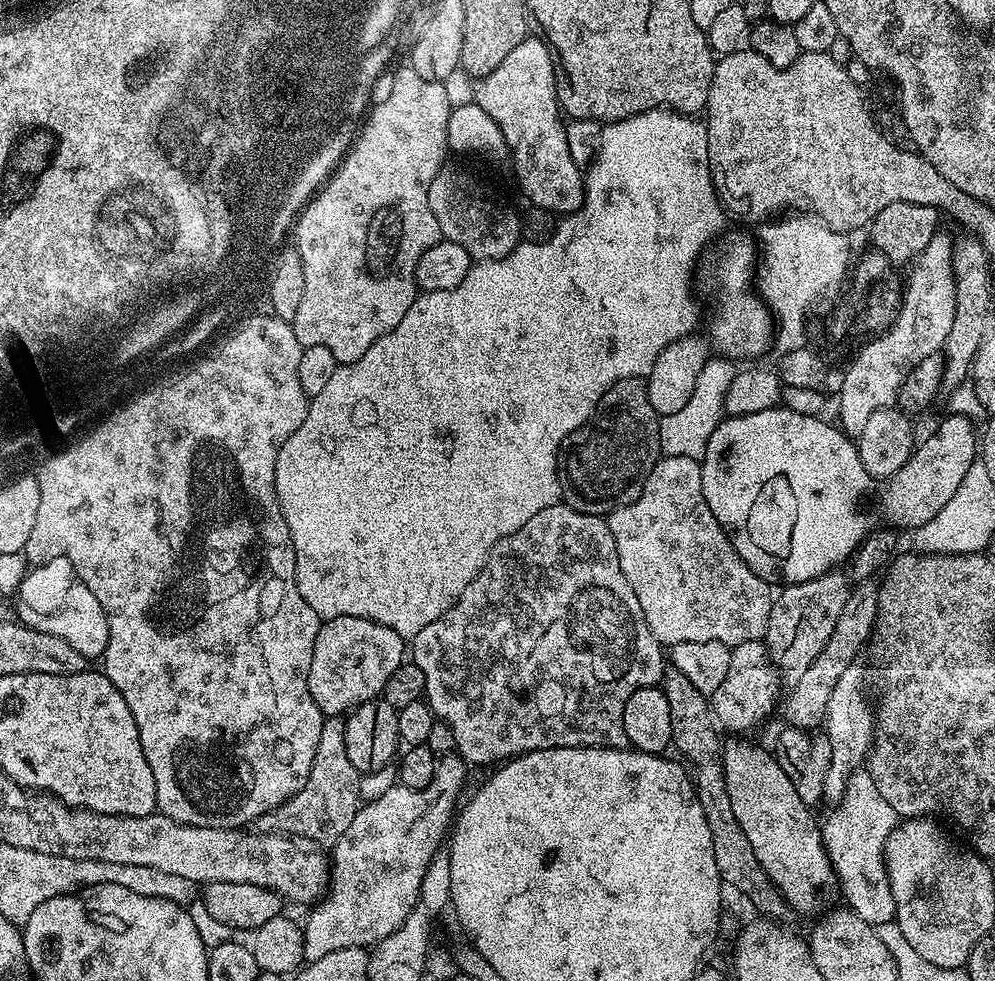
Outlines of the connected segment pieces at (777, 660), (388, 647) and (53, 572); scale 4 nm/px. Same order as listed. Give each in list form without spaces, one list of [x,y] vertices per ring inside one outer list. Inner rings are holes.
[[[833,570],[818,578],[790,584],[779,590],[781,592],[775,593],[770,606],[768,629],[764,631],[762,643],[777,669],[785,677],[795,678],[808,669],[810,662],[822,654],[826,642],[830,642],[830,634],[834,634],[834,625],[842,614],[842,606],[846,606],[850,580],[840,570]]]
[[[339,616],[321,623],[314,654],[310,658],[308,685],[314,702],[325,717],[345,714],[381,695],[390,676],[406,660],[406,640],[390,626],[382,626],[361,616]]]
[[[64,556],[29,567],[14,593],[14,599],[19,623],[70,642],[70,646],[74,646],[74,650],[78,650],[85,661],[99,661],[103,657],[108,645],[108,615]]]

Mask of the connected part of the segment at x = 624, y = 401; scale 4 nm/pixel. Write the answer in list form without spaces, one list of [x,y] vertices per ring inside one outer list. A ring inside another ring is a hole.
[[[635,376],[611,384],[602,394],[596,413],[575,433],[567,448],[560,478],[563,503],[582,514],[607,517],[609,512],[637,500],[644,489],[644,479],[662,456],[660,417],[650,406],[647,383]]]

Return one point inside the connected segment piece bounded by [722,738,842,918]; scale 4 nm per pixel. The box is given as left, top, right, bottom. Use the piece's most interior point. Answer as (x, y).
(786, 839)

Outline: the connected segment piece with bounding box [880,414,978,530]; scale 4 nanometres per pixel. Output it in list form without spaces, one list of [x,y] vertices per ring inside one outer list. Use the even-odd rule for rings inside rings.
[[[955,414],[945,415],[945,420],[937,426],[924,441],[915,445],[911,458],[890,477],[887,477],[884,489],[880,492],[880,504],[884,507],[884,516],[889,525],[897,529],[921,528],[950,498],[954,490],[962,484],[972,464],[978,460],[978,428],[971,420]]]

